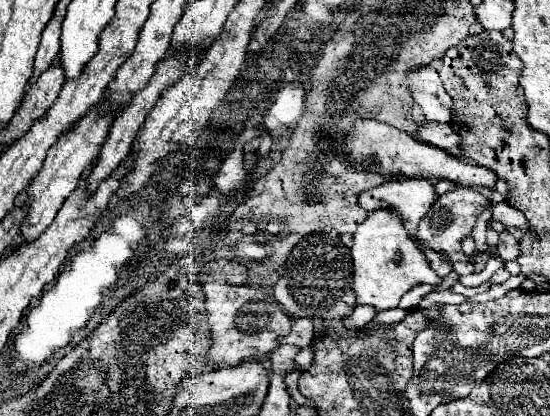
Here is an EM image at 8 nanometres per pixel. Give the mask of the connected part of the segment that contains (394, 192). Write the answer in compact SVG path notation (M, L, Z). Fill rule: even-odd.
M401 178L401 180L387 180L371 190L359 194L359 206L367 212L379 208L391 208L399 212L405 222L405 228L411 236L417 232L421 218L427 214L429 206L435 202L433 184L429 180L417 178Z

